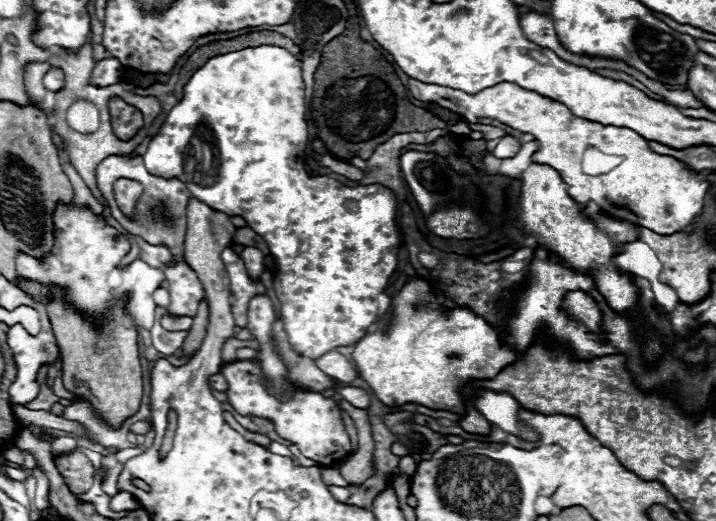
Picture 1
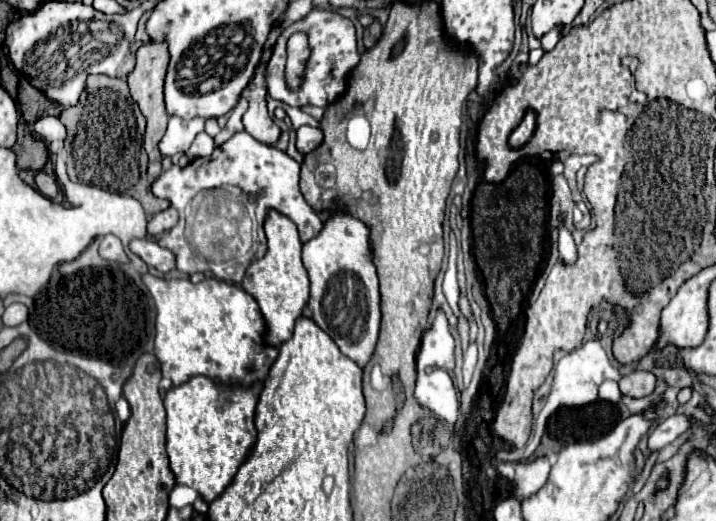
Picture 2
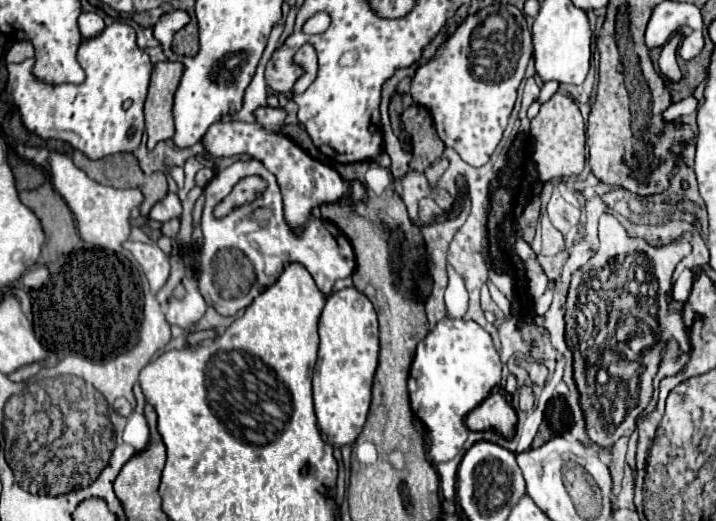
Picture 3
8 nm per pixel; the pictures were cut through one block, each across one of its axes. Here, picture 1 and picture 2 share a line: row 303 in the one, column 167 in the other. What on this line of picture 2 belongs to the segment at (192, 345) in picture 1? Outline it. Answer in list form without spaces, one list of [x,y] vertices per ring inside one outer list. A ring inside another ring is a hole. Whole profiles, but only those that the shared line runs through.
[[[88,76],[86,78],[86,88],[80,96],[80,102],[76,106],[64,108],[60,114],[62,124],[66,126],[66,166],[68,166],[68,178],[72,182],[82,182],[82,184],[92,184],[102,190],[110,190],[116,194],[126,194],[134,196],[142,206],[148,216],[162,212],[170,206],[168,200],[160,200],[150,192],[150,182],[146,180],[146,154],[142,156],[142,136],[144,128],[140,124],[140,112],[136,102],[130,96],[128,84],[122,78],[110,78],[110,76]]]

